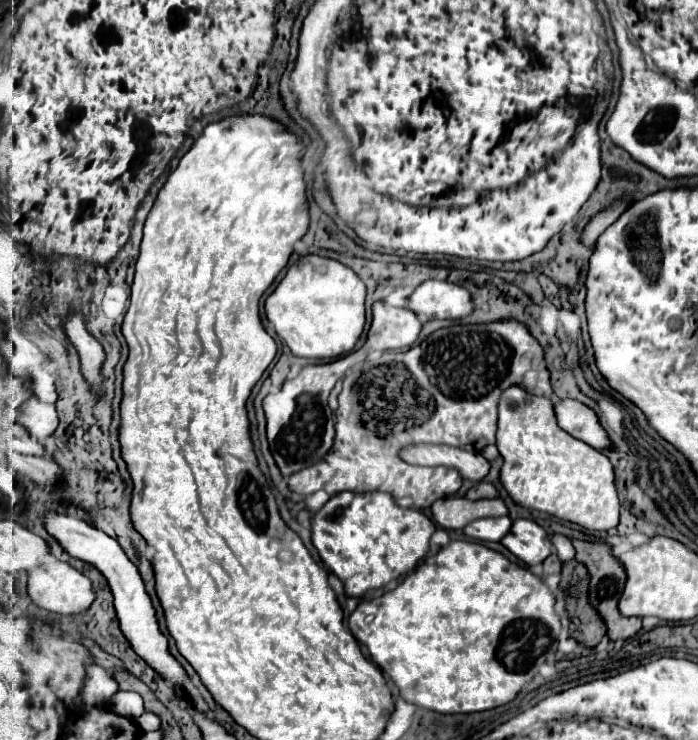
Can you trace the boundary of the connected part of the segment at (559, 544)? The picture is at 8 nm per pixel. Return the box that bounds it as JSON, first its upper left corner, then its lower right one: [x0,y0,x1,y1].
[552,534,574,562]

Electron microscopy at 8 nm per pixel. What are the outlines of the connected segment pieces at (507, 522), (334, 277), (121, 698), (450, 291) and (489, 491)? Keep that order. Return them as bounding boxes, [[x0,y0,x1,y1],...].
[[464,516,512,542],[266,254,366,360],[108,692,144,720],[408,280,474,320],[466,482,498,500]]

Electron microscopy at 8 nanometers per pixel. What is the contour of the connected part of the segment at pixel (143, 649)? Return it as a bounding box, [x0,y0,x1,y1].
[44,512,186,690]

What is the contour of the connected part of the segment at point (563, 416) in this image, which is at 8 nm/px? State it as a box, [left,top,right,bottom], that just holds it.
[554,398,610,450]

